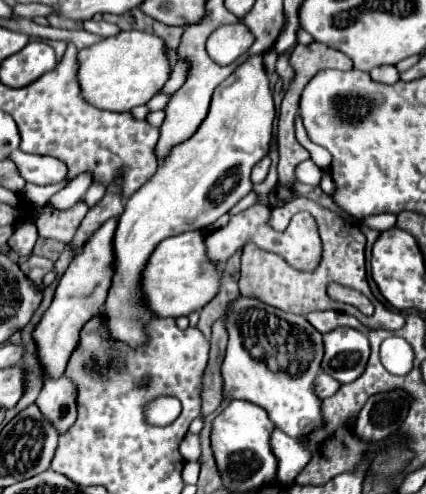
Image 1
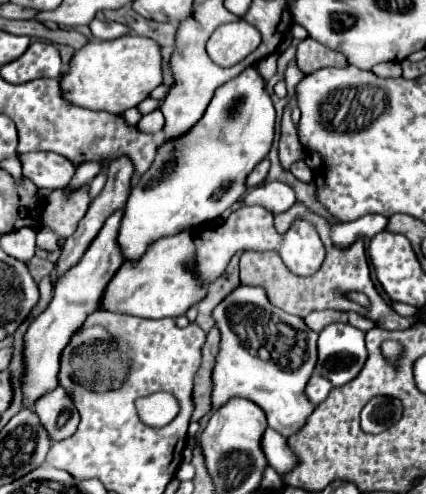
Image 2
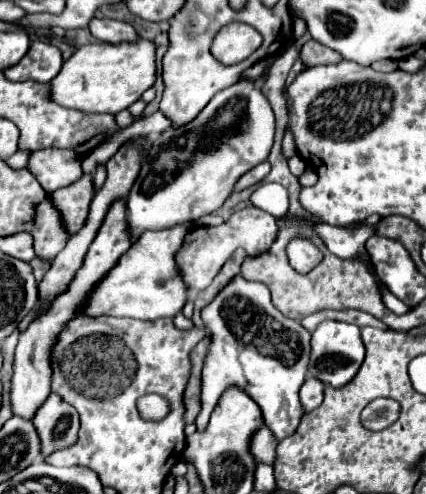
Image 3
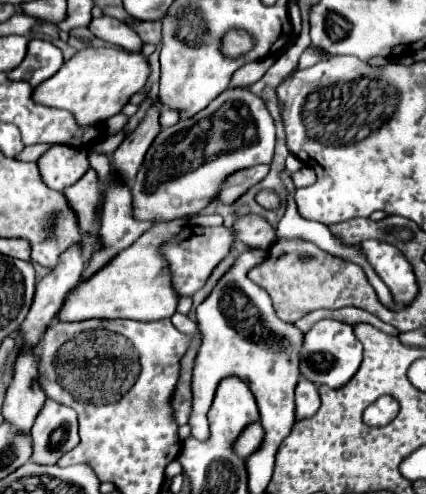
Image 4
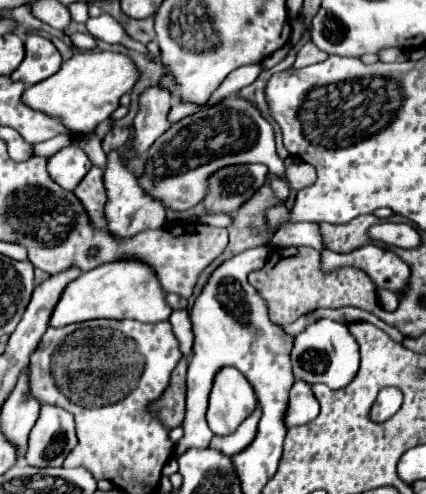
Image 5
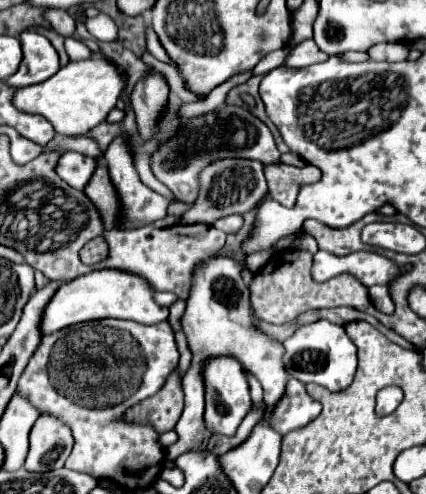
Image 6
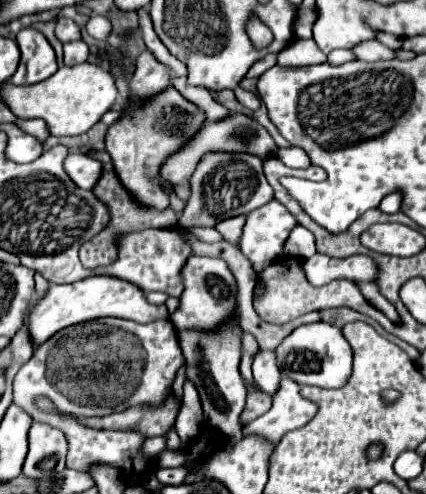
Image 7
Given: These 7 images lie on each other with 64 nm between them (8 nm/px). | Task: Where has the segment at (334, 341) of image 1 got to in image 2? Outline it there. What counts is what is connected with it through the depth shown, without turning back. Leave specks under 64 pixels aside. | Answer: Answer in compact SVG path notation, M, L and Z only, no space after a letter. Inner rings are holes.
M328 324L318 336L318 360L314 372L344 386L354 380L366 362L364 332L350 324Z

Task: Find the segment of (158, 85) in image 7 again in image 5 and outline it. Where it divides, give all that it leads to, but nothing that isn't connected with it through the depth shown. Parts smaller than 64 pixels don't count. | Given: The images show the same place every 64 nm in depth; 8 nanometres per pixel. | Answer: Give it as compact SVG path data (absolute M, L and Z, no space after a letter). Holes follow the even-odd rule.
M148 86L138 98L138 114L134 118L136 140L134 148L138 154L144 154L156 138L160 138L172 124L168 122L170 110L170 92L166 88Z

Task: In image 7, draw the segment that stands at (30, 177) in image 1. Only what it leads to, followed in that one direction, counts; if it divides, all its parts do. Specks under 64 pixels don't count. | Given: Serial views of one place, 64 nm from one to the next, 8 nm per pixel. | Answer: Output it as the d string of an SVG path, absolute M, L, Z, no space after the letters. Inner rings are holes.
M70 152L64 160L64 168L68 176L72 176L72 180L84 190L92 190L100 180L102 172L102 164L82 152Z

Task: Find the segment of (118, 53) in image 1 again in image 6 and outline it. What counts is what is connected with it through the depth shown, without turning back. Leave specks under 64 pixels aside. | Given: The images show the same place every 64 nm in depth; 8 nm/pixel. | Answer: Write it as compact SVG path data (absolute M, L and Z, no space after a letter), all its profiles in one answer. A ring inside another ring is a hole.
M88 58L80 62L68 62L46 82L16 88L12 104L24 114L44 116L54 126L56 134L82 136L108 116L108 112L116 106L116 98L120 96L122 88L124 82L112 64L106 60Z

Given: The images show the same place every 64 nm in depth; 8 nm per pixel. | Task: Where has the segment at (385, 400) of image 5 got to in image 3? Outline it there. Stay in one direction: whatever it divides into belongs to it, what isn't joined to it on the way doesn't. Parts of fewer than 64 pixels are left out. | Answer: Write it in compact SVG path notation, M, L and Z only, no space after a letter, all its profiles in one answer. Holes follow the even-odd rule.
M376 398L362 410L362 424L368 430L388 428L394 420L398 420L400 404L392 398Z

